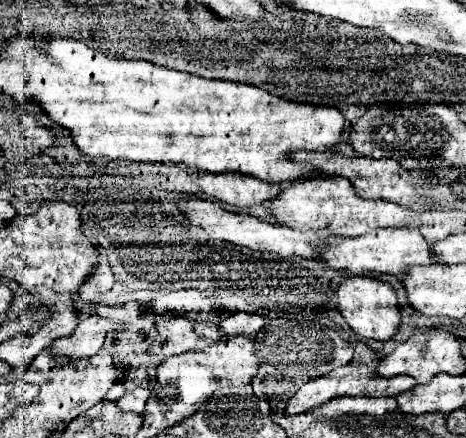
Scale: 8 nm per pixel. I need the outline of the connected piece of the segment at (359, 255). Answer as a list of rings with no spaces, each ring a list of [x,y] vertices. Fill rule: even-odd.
[[[380,228],[358,238],[332,238],[328,240],[326,252],[318,258],[336,270],[350,270],[352,274],[386,272],[400,280],[410,266],[438,264],[438,260],[434,260],[434,252],[430,252],[430,244],[414,228]]]

